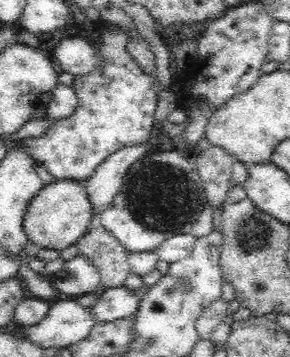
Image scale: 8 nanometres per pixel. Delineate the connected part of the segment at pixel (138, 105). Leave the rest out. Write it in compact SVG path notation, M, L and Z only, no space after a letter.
M119 27L103 33L95 46L109 57L105 70L77 77L75 90L79 94L79 107L75 113L71 117L54 120L43 136L29 141L36 163L43 163L55 179L87 181L107 156L124 145L142 142L150 136L154 126L157 86L125 50L128 42L128 33Z

